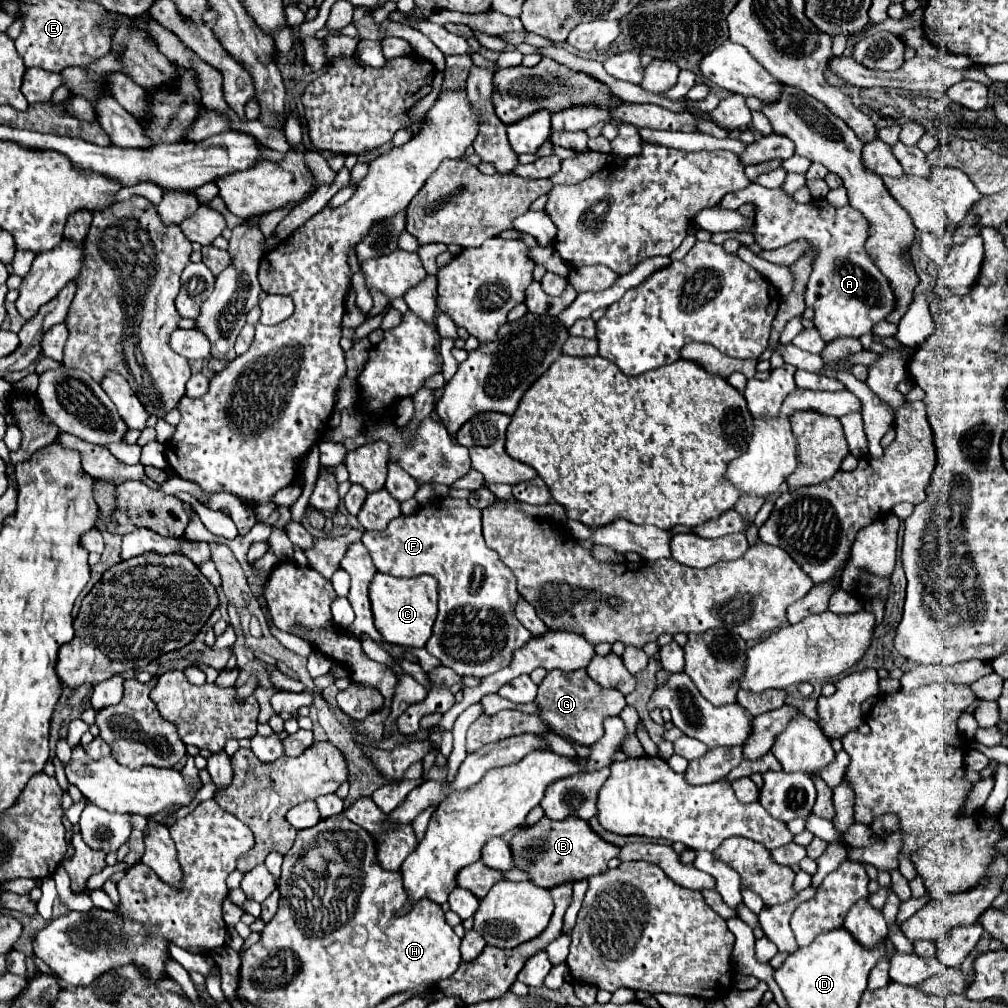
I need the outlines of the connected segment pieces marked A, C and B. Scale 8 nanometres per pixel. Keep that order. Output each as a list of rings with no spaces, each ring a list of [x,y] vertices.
[[[755,182],[743,190],[725,194],[721,206],[737,210],[745,202],[753,202],[757,206],[757,230],[753,230],[753,236],[763,250],[773,250],[799,238],[809,240],[811,246],[819,250],[805,288],[805,304],[815,310],[813,322],[825,342],[871,334],[873,326],[885,320],[897,308],[897,296],[889,278],[881,274],[865,250],[869,222],[859,210],[853,210],[851,206],[833,208],[825,198],[799,204],[791,198],[785,198],[781,190],[769,190]]]
[[[377,572],[369,584],[371,608],[375,616],[375,628],[385,642],[423,648],[431,636],[433,622],[437,618],[437,580],[429,574],[415,578],[397,578]]]
[[[543,816],[533,826],[517,828],[509,846],[513,852],[513,868],[527,872],[531,882],[547,890],[557,884],[577,882],[607,872],[607,862],[621,852],[619,846],[603,840],[597,832],[593,832],[587,820],[577,816],[567,816],[565,820],[551,820]]]

